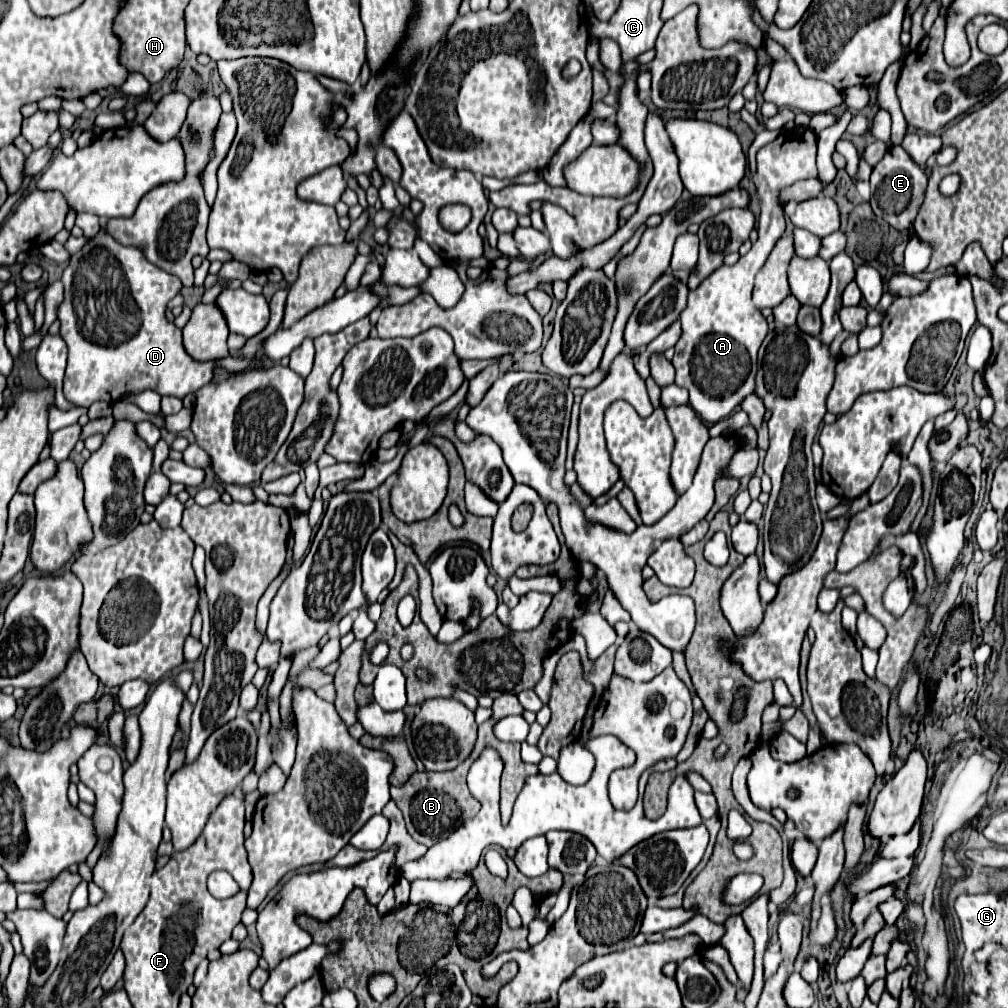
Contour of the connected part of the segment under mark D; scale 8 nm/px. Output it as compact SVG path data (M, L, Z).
M102 224L102 228L100 228L100 232L94 236L94 238L90 238L84 246L82 246L82 250L80 252L76 252L76 254L72 254L72 258L70 258L70 264L68 264L68 268L64 270L64 274L62 274L62 282L64 282L64 302L62 302L62 306L58 308L58 320L62 322L62 326L60 326L60 336L64 338L64 342L66 342L66 346L68 346L68 366L66 366L66 376L64 376L64 396L66 396L66 400L70 402L70 404L74 404L74 406L90 406L90 404L94 404L94 402L98 402L98 400L104 400L104 402L110 402L110 404L114 404L114 402L118 402L122 396L126 396L128 392L142 392L142 390L154 390L154 392L158 392L160 396L176 396L176 398L184 398L186 394L192 394L192 392L196 392L198 388L202 388L202 386L206 386L210 380L212 380L212 372L214 372L214 366L224 366L226 370L230 370L230 372L244 372L244 370L250 370L250 368L260 368L262 366L262 362L260 360L256 360L256 358L246 358L246 360L242 360L242 358L224 358L224 360L220 360L218 364L214 364L214 362L196 362L190 354L186 354L186 350L184 350L184 346L182 346L182 330L180 328L176 328L172 322L168 322L166 320L166 304L180 292L180 288L182 288L182 282L180 282L180 278L176 278L174 274L168 274L168 272L164 272L164 270L160 270L158 266L152 266L152 262L148 262L146 258L144 258L144 252L140 250L140 248L134 248L134 246L124 246L124 244L120 244L120 242L116 242L106 230L104 230L104 224Z

